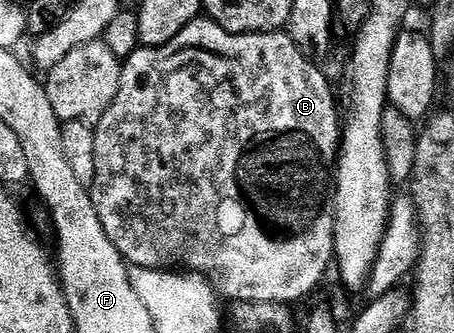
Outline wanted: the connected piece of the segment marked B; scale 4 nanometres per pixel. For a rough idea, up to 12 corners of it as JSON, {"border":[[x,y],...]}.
{"border":[[210,17],[122,60],[91,200],[131,267],[295,305],[331,83]]}

